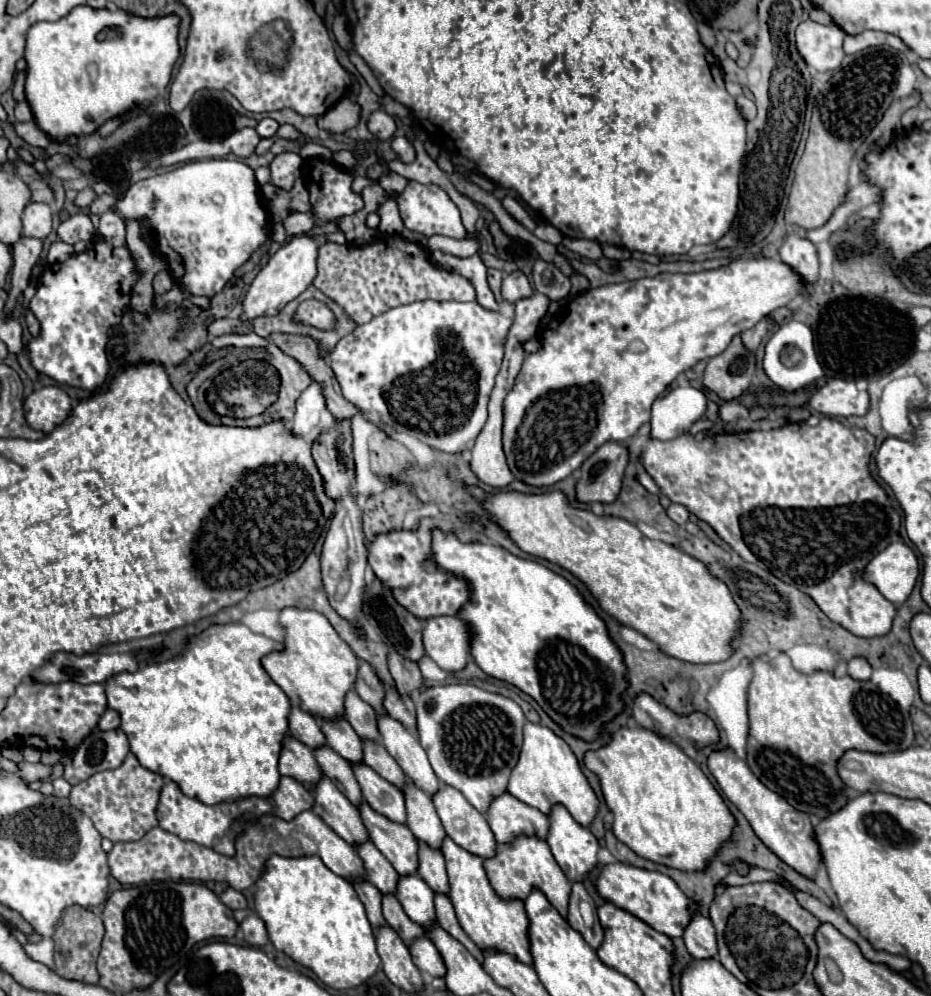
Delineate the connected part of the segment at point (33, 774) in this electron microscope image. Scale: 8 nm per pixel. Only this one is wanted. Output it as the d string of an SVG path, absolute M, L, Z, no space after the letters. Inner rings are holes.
M21 761L17 765L19 765L19 777L25 783L31 783L37 779L47 779L51 775L51 767L47 767L47 765L31 765L27 761Z

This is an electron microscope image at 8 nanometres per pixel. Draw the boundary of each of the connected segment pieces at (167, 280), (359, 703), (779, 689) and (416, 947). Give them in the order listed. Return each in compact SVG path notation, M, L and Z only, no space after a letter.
M161 271L161 273L153 279L153 289L155 289L155 293L157 293L157 295L161 295L161 293L169 291L173 285L175 285L175 283L173 283L173 279L171 279L169 271Z
M353 689L345 695L345 719L353 725L361 739L381 739L375 721L375 709L365 703Z
M777 653L773 659L763 661L755 657L749 661L753 677L747 691L749 703L749 737L747 737L747 765L759 777L763 785L785 797L795 809L807 811L819 819L831 811L841 809L849 793L841 783L835 763L847 749L859 751L901 751L915 743L913 723L907 709L901 709L889 695L885 695L871 681L855 681L849 675L835 677L829 671L813 671L809 675L799 673L787 653Z
M427 937L413 939L411 945L409 945L409 951L411 951L413 963L415 963L421 971L429 973L431 977L443 977L443 975L445 975L443 959L441 959L437 947L435 947Z

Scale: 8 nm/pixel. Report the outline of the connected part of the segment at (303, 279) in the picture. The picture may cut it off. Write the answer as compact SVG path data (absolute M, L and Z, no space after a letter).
M337 230L335 233L327 233L323 237L311 237L311 235L291 237L283 247L279 247L277 253L267 261L267 265L253 279L253 285L249 287L249 293L241 303L243 305L241 319L277 315L289 301L299 297L313 283L313 279L317 275L317 253L319 253L319 245L325 241L335 241L340 245L347 242L344 233Z

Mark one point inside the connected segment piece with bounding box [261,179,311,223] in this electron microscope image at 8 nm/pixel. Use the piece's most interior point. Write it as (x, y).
(281, 203)

